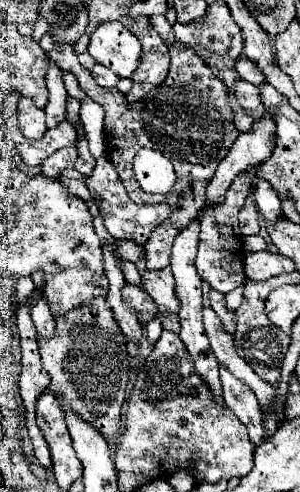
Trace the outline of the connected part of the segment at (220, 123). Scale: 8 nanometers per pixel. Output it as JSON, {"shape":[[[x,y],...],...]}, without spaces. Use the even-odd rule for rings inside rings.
{"shape":[[[47,32],[39,42],[47,52],[49,58],[56,62],[59,68],[67,68],[73,72],[79,80],[79,86],[83,92],[103,106],[105,110],[105,154],[115,166],[119,180],[123,180],[123,186],[129,194],[129,198],[137,204],[155,204],[155,202],[167,202],[171,206],[171,216],[160,224],[145,242],[145,262],[149,270],[159,270],[169,266],[169,254],[171,244],[183,226],[187,222],[197,218],[199,208],[203,206],[205,186],[213,178],[217,164],[223,160],[227,150],[237,140],[239,132],[233,126],[233,114],[227,104],[227,90],[225,84],[213,74],[213,70],[193,54],[193,50],[185,50],[179,44],[169,46],[171,66],[165,82],[161,82],[157,88],[153,88],[149,94],[145,94],[143,100],[129,104],[125,94],[121,94],[117,88],[101,88],[89,70],[85,70],[77,56],[73,54],[73,48],[69,45],[61,45],[55,41],[50,32]],[[141,148],[155,148],[155,150],[167,150],[167,158],[175,166],[177,182],[173,190],[169,190],[165,196],[147,194],[143,190],[135,190],[133,180],[133,158],[137,150]]]}

